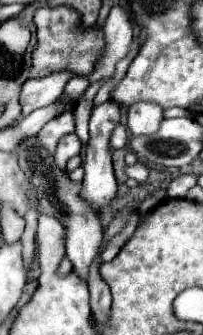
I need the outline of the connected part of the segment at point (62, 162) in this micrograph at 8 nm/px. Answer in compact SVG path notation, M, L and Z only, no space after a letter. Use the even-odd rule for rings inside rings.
M72 135L72 137L62 137L60 143L58 143L58 147L56 147L56 155L54 155L56 167L58 167L60 171L68 173L68 171L66 171L66 161L68 161L70 157L74 157L74 155L80 155L80 151L82 151L82 143L80 143L80 139L78 139L76 135Z

